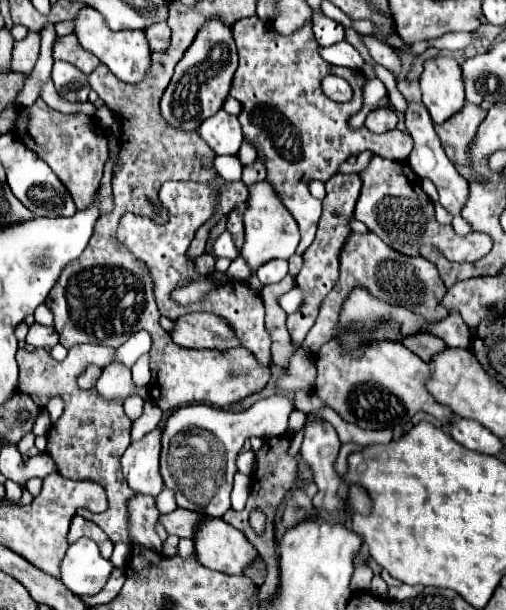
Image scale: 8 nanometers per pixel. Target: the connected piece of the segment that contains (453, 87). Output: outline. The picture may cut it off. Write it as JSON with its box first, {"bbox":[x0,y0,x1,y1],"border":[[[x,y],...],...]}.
{"bbox":[420,57,464,123],"border":[[[436,57],[424,61],[420,75],[422,103],[432,115],[432,121],[444,123],[464,107],[464,85],[460,65],[452,57]]]}

